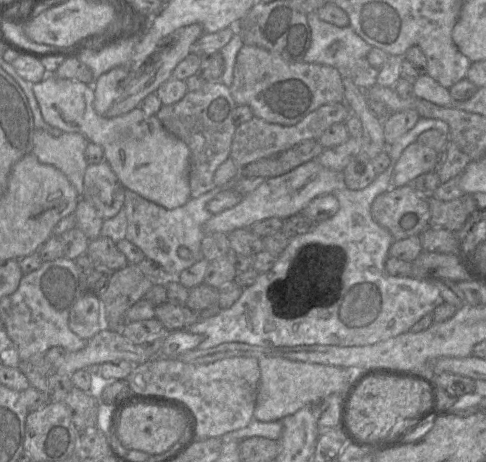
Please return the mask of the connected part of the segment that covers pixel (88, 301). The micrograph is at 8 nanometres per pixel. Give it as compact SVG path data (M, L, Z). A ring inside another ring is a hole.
M83 293L69 313L68 325L72 332L85 340L106 329L106 318L99 294Z

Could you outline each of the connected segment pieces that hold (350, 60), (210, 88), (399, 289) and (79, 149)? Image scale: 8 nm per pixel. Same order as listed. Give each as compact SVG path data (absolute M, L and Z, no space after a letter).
M316 12L307 13L307 21L311 28L311 44L303 61L306 63L324 64L336 68L342 77L347 74L349 76L349 66L351 66L357 59L366 57L368 52L372 49L372 46L364 41L351 26L339 27L334 24L321 20Z
M220 80L207 81L197 91L188 93L178 102L162 105L156 114L163 127L187 144L191 151L189 185L191 198L197 198L216 187L214 174L220 164L230 157L236 130L234 109L237 107L230 88Z
M420 117L416 125L387 146L390 165L364 189L351 190L345 185L336 188L332 194L339 202L337 213L316 224L309 232L289 238L272 268L260 273L256 281L243 288L242 294L230 307L208 318L200 318L187 327L194 334L204 336L197 346L206 350L226 342L243 342L263 347L285 347L300 345L366 346L396 337L410 331L411 327L425 315L444 303L439 290L426 280L413 277L396 277L385 268L388 250L394 239L372 218L370 207L376 196L392 187L392 173L401 152L418 136L429 129L448 135L449 126L440 119Z
M35 127L31 153L40 163L60 170L81 198L84 174L88 166L85 159L88 143L89 141L79 133L63 132L60 136L53 137L47 131Z

